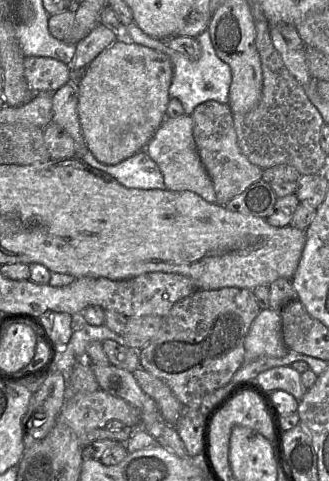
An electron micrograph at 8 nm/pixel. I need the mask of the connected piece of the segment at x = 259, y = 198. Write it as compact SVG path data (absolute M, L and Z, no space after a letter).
M262 180L249 186L225 207L232 212L266 219L273 212L277 196L269 183Z

